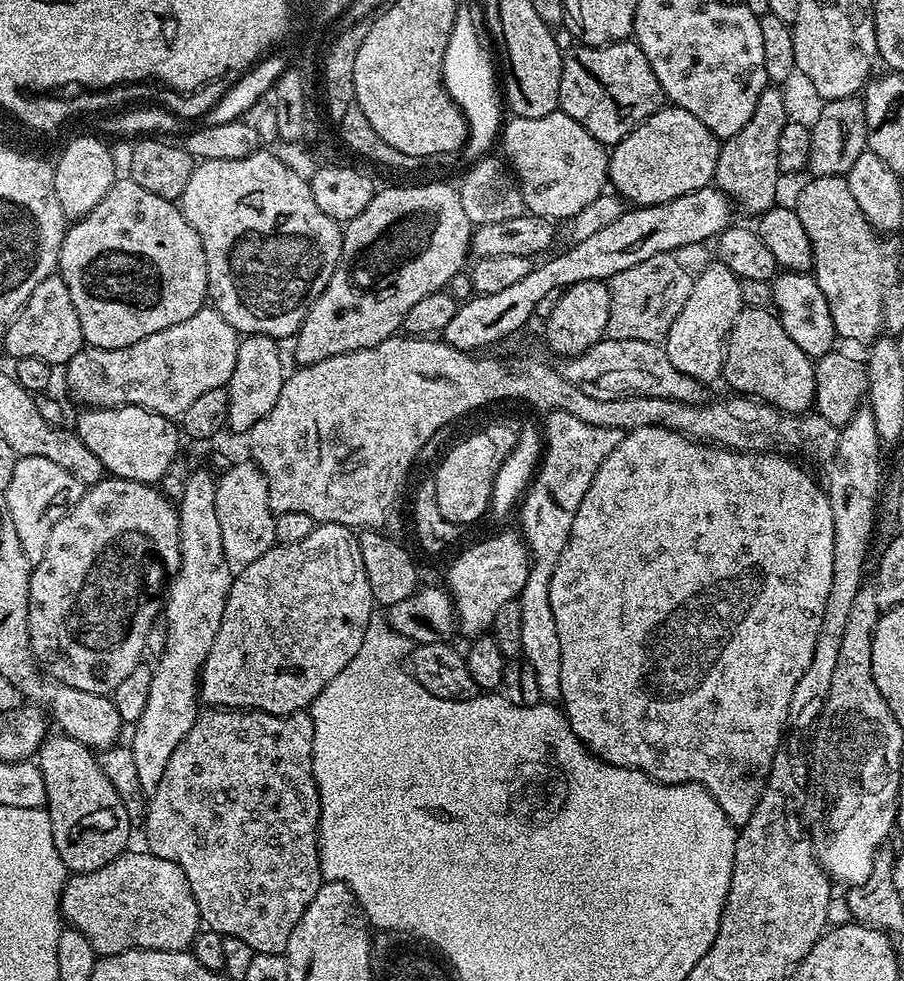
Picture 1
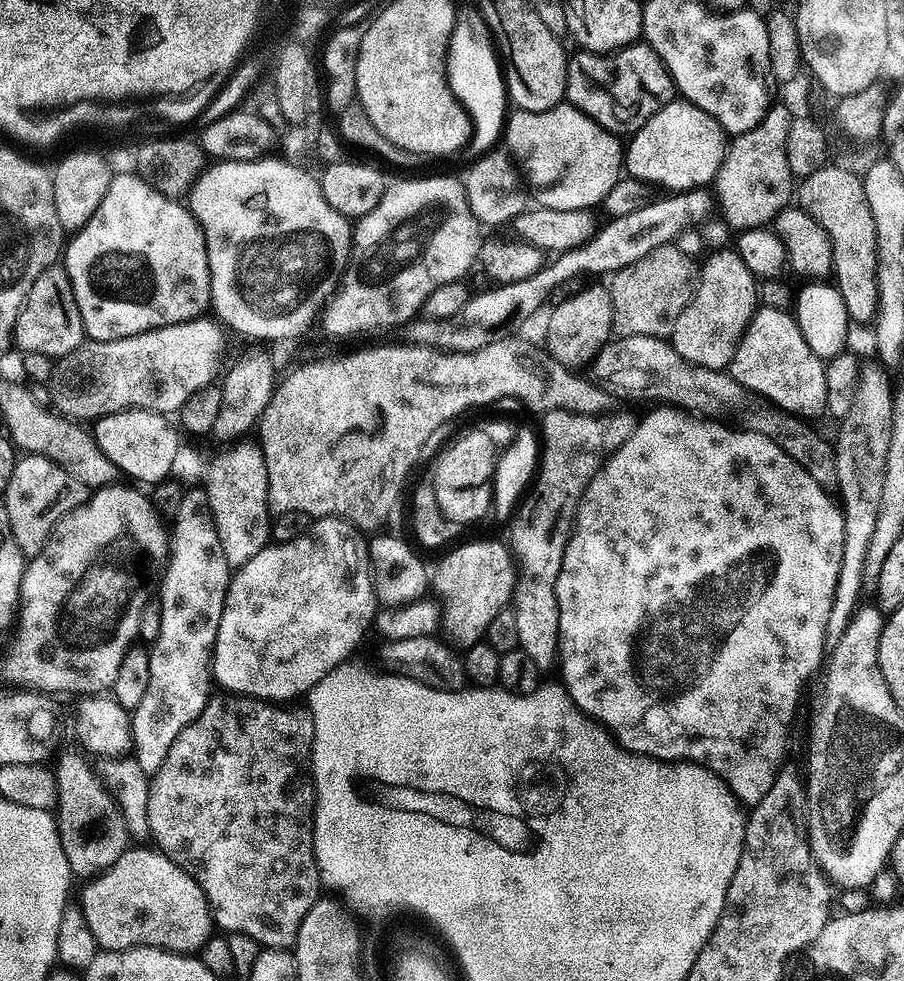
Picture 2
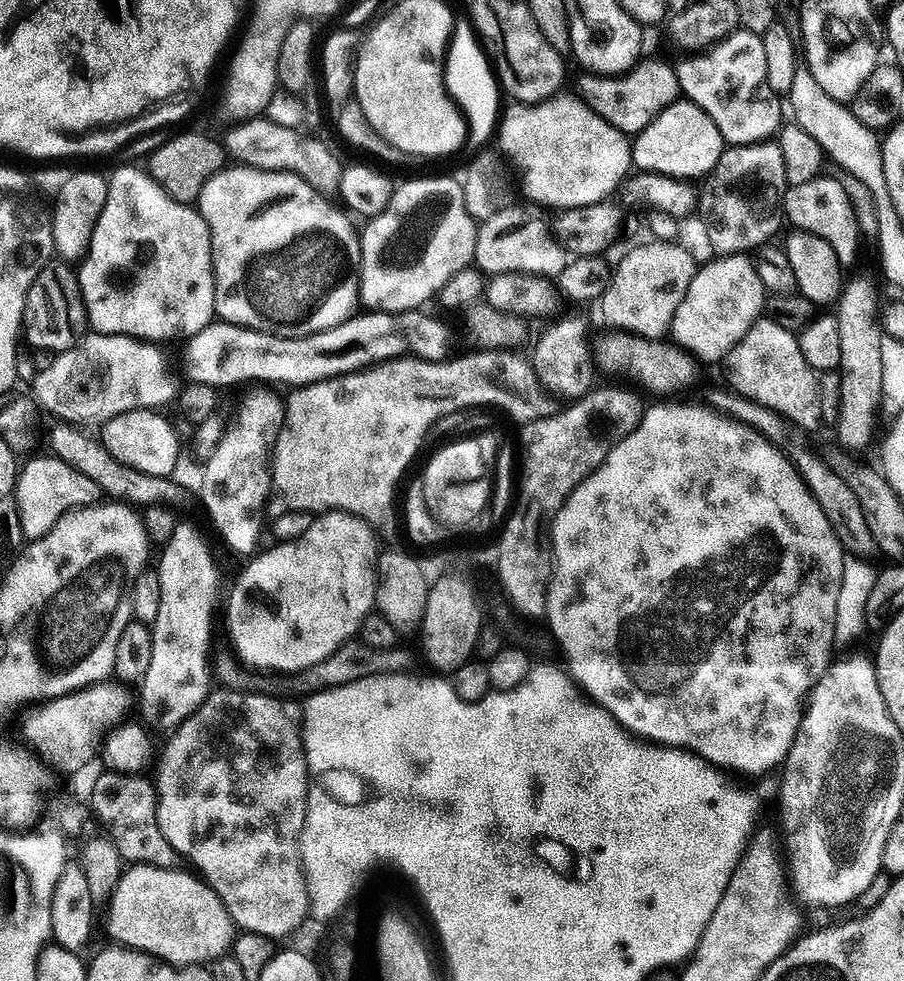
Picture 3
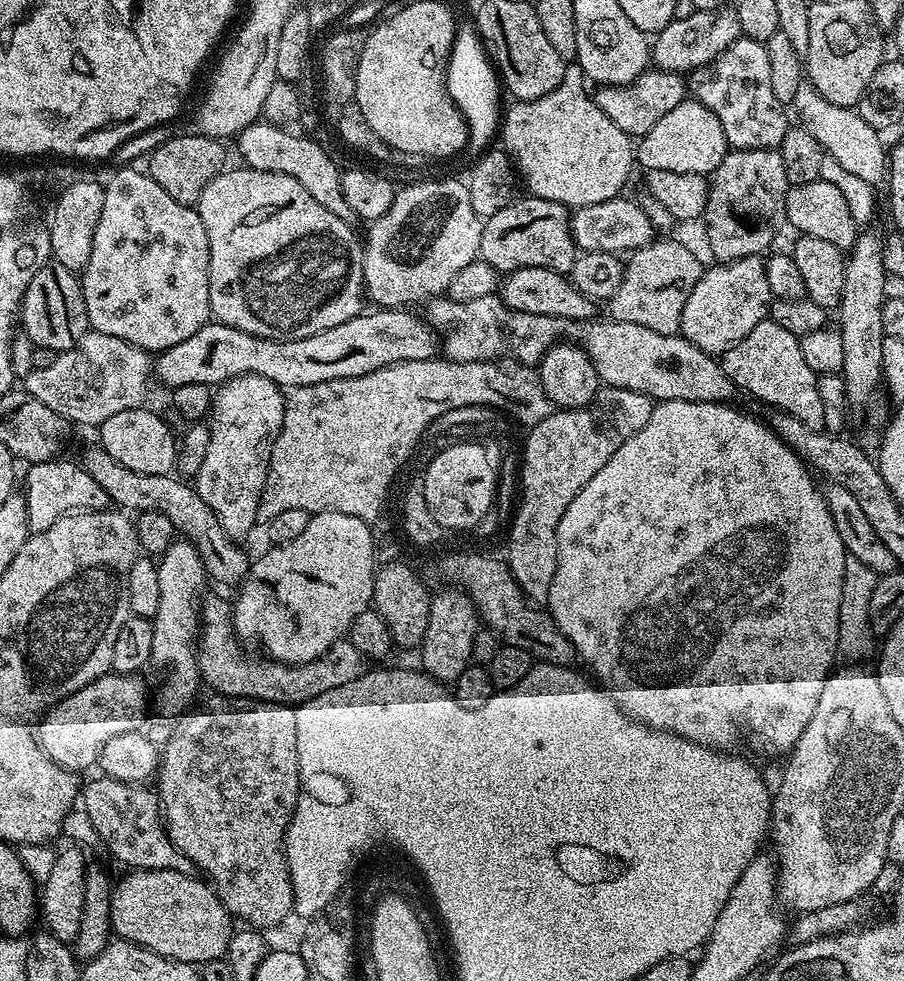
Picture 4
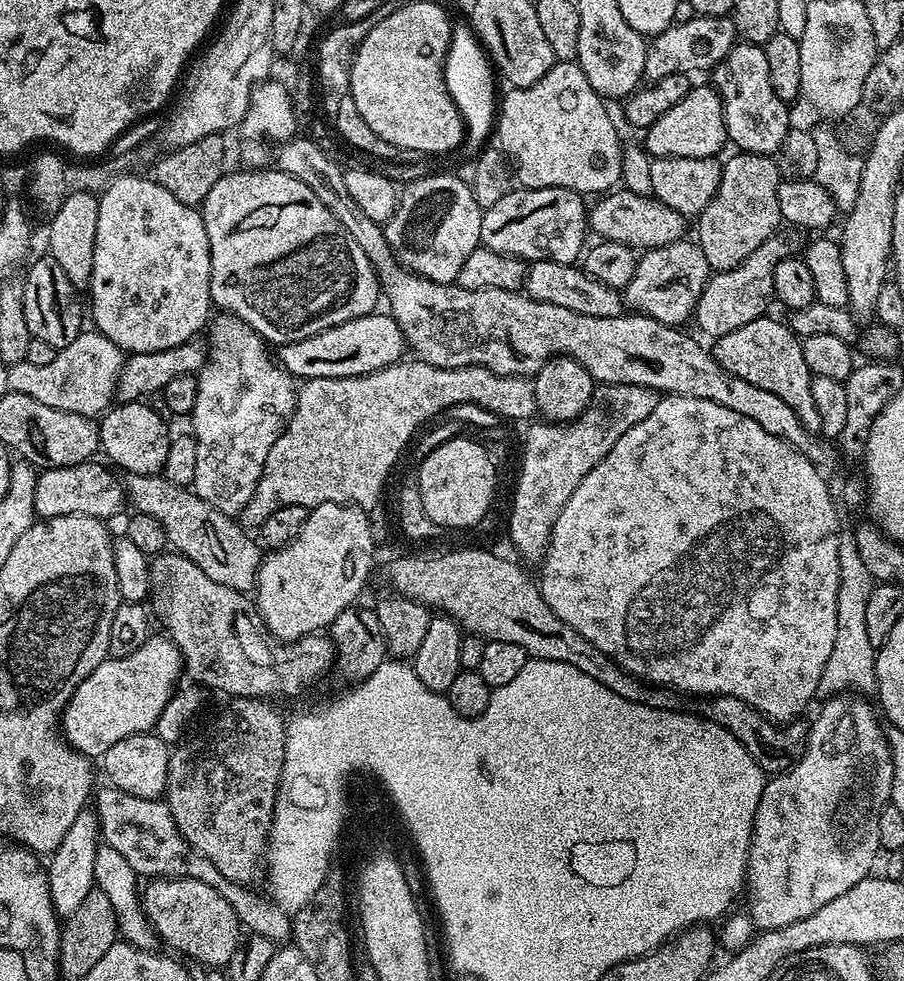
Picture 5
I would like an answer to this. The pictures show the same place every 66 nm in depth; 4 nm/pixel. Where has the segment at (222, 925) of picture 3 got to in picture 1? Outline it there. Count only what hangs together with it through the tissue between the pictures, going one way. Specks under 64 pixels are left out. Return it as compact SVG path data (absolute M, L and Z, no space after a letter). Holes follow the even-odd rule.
M128 850L105 868L69 875L60 892L60 914L71 927L80 929L100 956L122 954L130 948L182 952L191 949L197 932L202 928L198 902L190 890L186 874L174 862L158 858L147 850Z

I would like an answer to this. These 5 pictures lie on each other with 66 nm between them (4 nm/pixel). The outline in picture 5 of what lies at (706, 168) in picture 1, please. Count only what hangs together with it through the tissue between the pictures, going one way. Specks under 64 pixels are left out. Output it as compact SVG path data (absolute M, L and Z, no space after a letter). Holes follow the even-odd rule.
M689 87L686 98L666 110L658 122L654 122L646 129L645 139L642 144L648 155L652 158L673 156L674 158L716 158L721 154L724 144L729 143L724 111L720 96L715 87L696 88Z

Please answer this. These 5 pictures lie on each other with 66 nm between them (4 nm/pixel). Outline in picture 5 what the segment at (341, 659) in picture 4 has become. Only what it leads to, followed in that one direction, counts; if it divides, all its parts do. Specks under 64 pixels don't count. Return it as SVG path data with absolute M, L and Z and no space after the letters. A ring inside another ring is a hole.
M175 550L155 557L150 567L151 611L157 621L164 623L163 631L180 649L183 671L187 675L189 672L197 685L225 692L228 698L296 696L303 688L318 683L331 668L333 671L338 657L327 635L304 636L291 642L273 638L245 593L218 586L190 558Z

